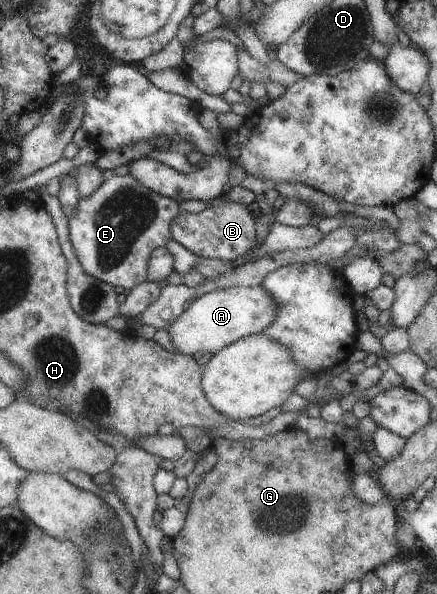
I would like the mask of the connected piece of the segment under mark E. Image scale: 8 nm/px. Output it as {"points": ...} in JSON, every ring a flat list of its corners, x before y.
{"points":[[114,175,104,181,94,195,80,199,75,214,68,221,69,234,73,250,82,269,92,277,111,285,122,287,126,291,146,282,147,263,151,253,171,241,170,224,181,213,180,203,150,191,138,183,131,175]]}

